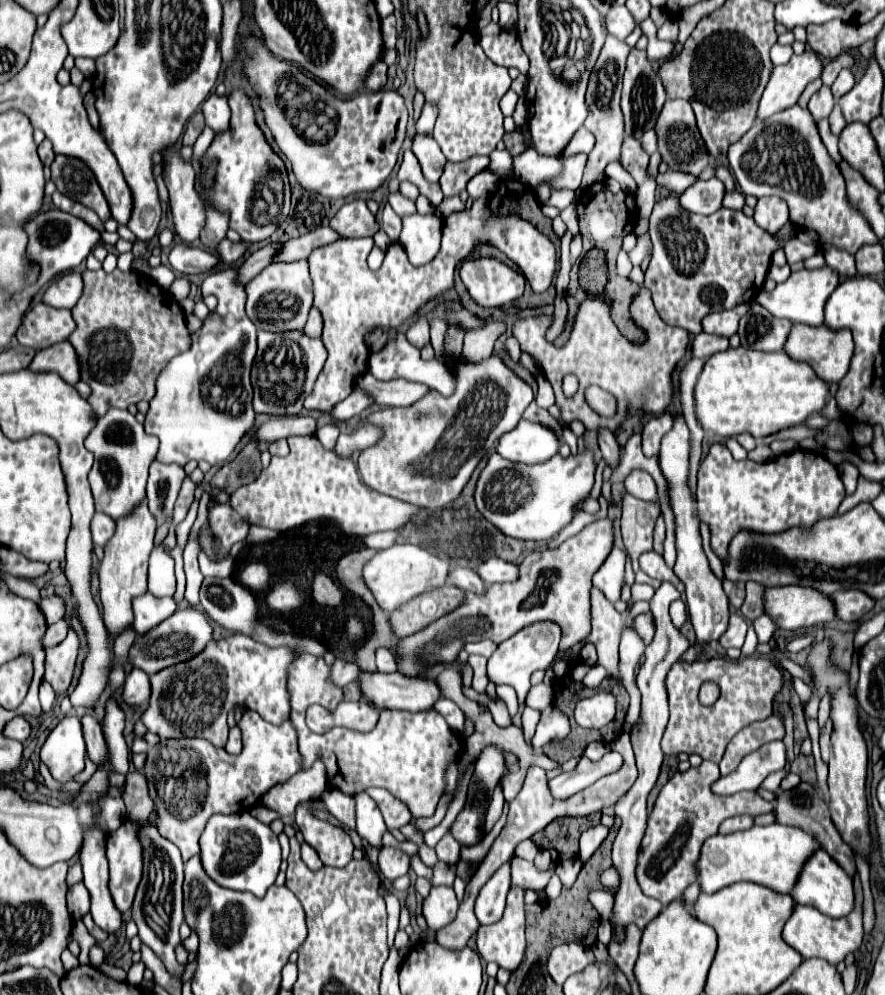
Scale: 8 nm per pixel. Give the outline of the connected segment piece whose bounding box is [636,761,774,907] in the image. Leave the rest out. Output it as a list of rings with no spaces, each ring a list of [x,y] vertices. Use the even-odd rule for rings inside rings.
[[[702,761],[702,765],[690,767],[686,773],[674,773],[668,783],[660,789],[658,799],[648,815],[648,827],[640,843],[642,853],[636,865],[636,879],[646,897],[658,899],[664,907],[680,899],[686,887],[690,887],[696,875],[696,859],[700,859],[700,849],[704,839],[718,833],[718,827],[724,819],[734,815],[762,815],[770,813],[774,805],[764,801],[756,791],[740,791],[730,797],[718,797],[710,791],[710,785],[720,777],[718,765],[712,761]],[[680,837],[680,845],[672,847],[674,839]]]

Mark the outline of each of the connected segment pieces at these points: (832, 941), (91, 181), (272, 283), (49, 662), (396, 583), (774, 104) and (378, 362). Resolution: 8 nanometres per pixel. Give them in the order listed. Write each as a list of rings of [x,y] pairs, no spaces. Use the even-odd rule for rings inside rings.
[[[856,870],[854,879],[854,892],[855,892],[855,907],[854,911],[848,917],[840,917],[840,919],[832,919],[820,911],[816,911],[814,907],[804,907],[804,905],[796,905],[794,913],[790,915],[790,919],[784,925],[782,937],[784,941],[794,947],[804,959],[810,957],[820,957],[832,965],[842,963],[850,953],[856,953],[862,947],[864,941],[863,930],[863,891],[859,873]]]
[[[58,155],[52,163],[52,181],[60,193],[94,209],[102,221],[110,219],[110,209],[102,189],[98,187],[92,171],[80,159]]]
[[[302,259],[294,263],[274,263],[266,267],[262,273],[258,273],[252,281],[246,283],[246,293],[248,293],[246,315],[258,329],[266,331],[304,329],[308,319],[308,303],[304,305],[304,301],[288,301],[288,295],[294,295],[296,299],[296,293],[312,293],[312,277],[308,271],[308,261]],[[276,295],[286,297],[282,297],[284,301],[280,301],[280,297]]]
[[[72,629],[60,645],[46,649],[44,679],[54,687],[56,693],[66,693],[66,689],[70,687],[76,655],[78,655],[78,637]]]
[[[392,545],[384,551],[378,551],[366,565],[364,565],[364,581],[374,593],[378,605],[392,613],[406,601],[414,599],[416,595],[430,591],[432,587],[444,587],[448,581],[448,571],[452,565],[446,559],[432,555],[430,551],[418,545]]]
[[[812,49],[804,51],[802,55],[792,55],[786,65],[774,67],[766,91],[760,99],[758,119],[768,119],[774,113],[796,105],[806,85],[818,79],[822,75],[822,69],[822,59]]]
[[[398,333],[394,343],[384,345],[384,349],[370,355],[368,371],[376,379],[382,379],[382,381],[390,381],[390,379],[396,379],[396,377],[406,377],[410,381],[420,381],[420,383],[428,385],[430,389],[436,389],[444,397],[452,395],[452,391],[456,389],[456,375],[454,375],[452,367],[448,367],[448,365],[444,365],[440,361],[422,361],[420,351],[416,347],[412,347],[402,333]]]

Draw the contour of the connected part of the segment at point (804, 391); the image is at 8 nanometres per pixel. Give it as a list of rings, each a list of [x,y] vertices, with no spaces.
[[[726,349],[712,355],[696,383],[696,415],[704,431],[718,437],[736,437],[744,431],[756,439],[782,429],[802,425],[826,407],[830,385],[812,367],[792,359],[788,353],[764,353],[752,349]]]

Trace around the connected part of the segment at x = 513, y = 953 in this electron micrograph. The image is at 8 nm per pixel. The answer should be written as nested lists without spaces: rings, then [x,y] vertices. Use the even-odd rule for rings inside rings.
[[[510,889],[504,917],[488,927],[478,929],[478,953],[488,961],[496,961],[500,967],[514,971],[526,949],[524,939],[524,889]]]

